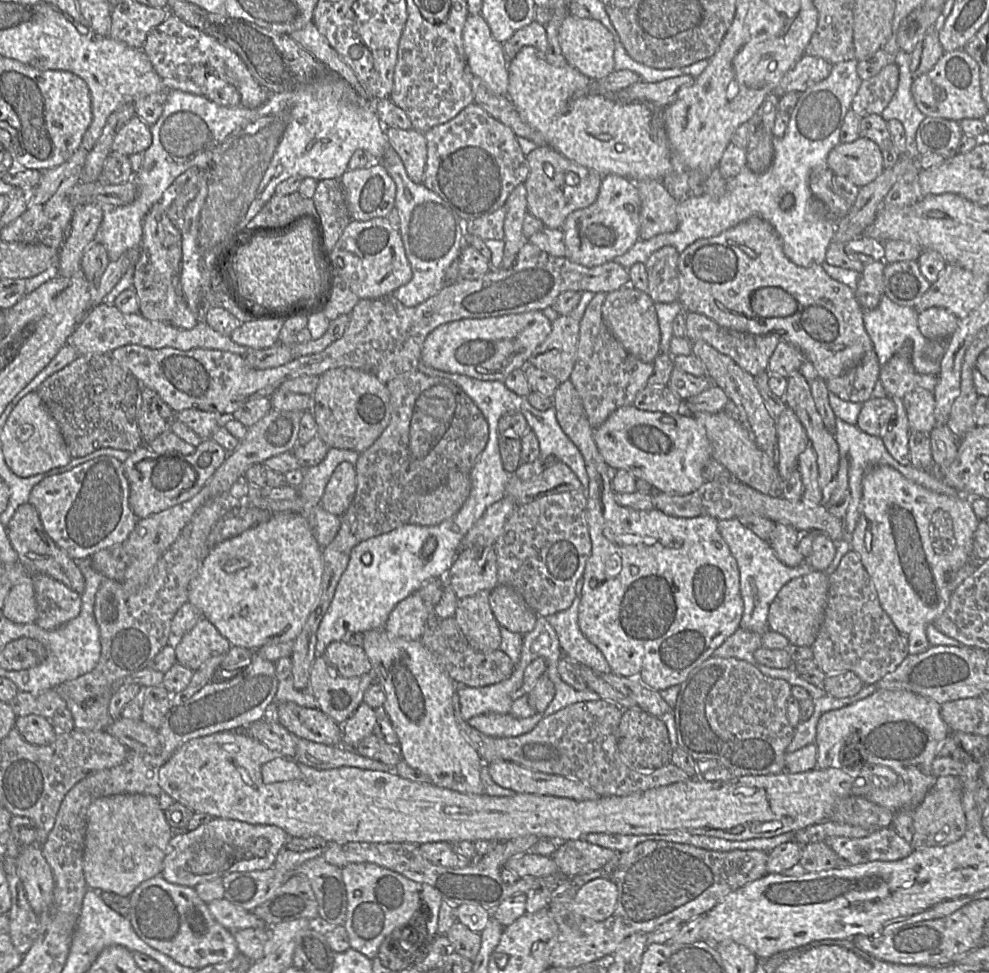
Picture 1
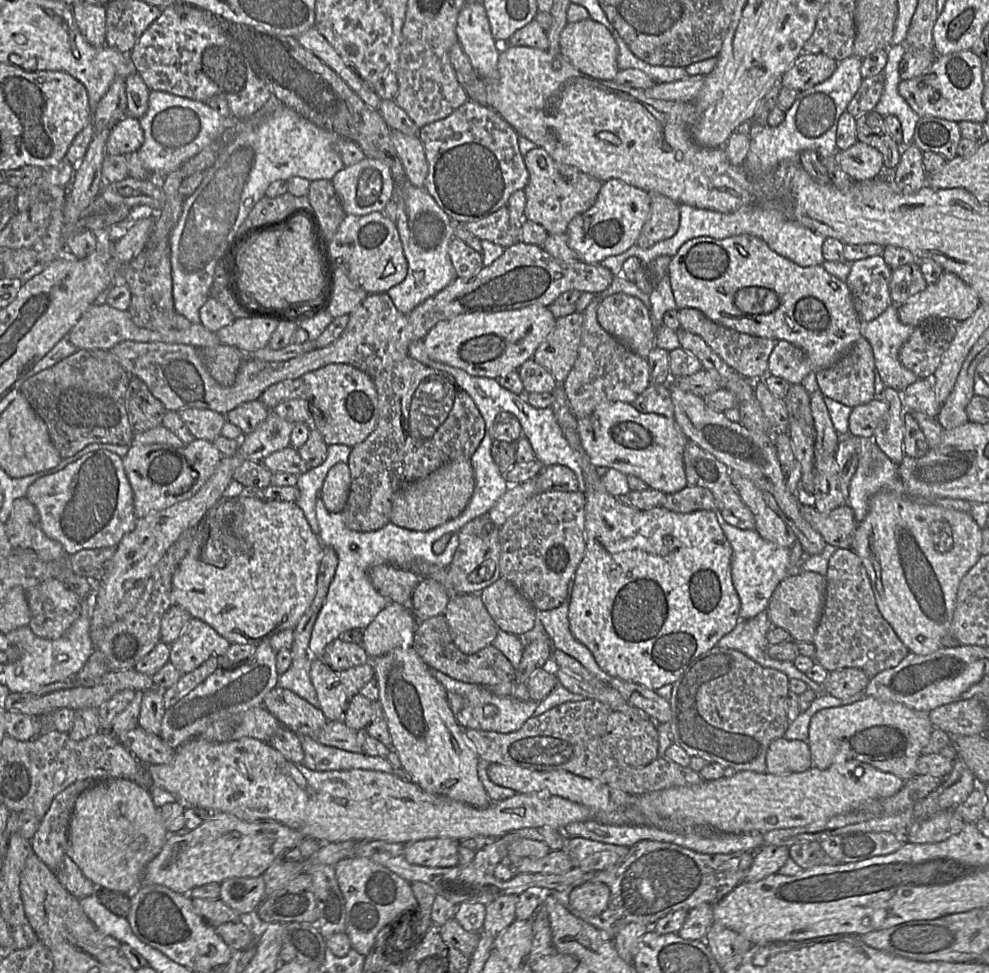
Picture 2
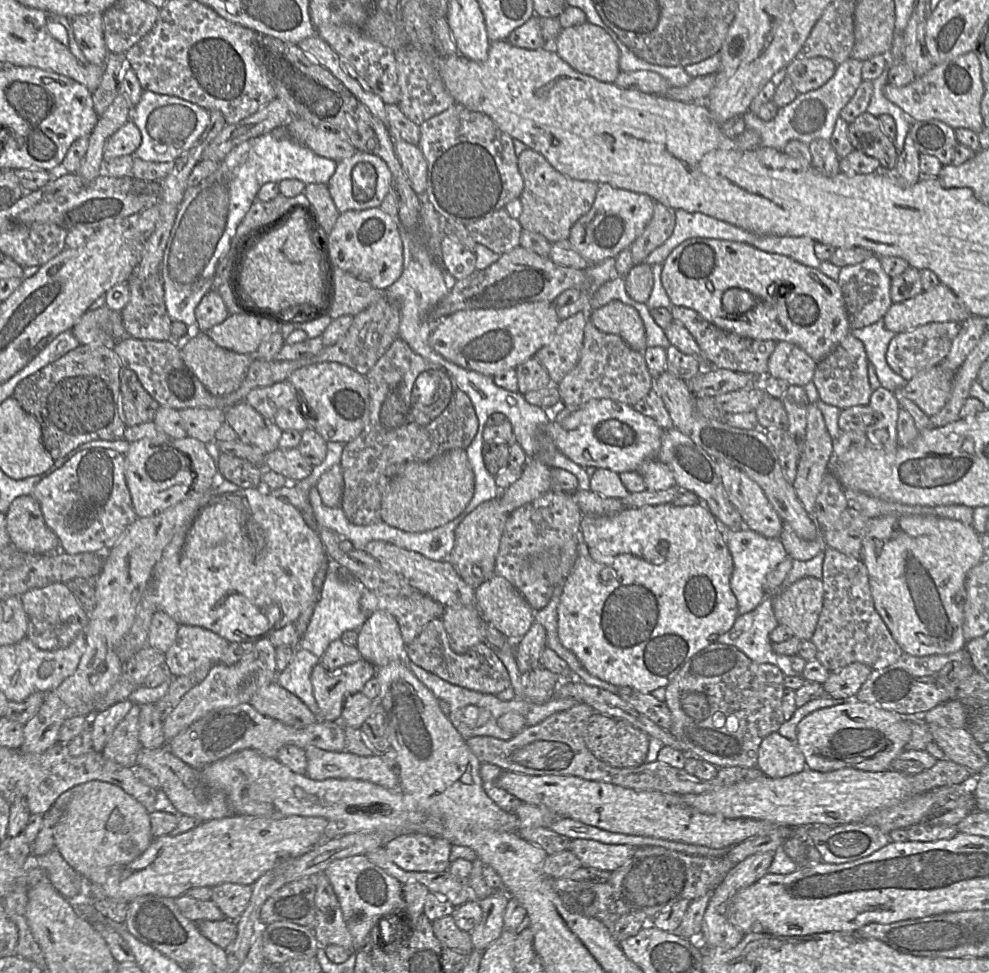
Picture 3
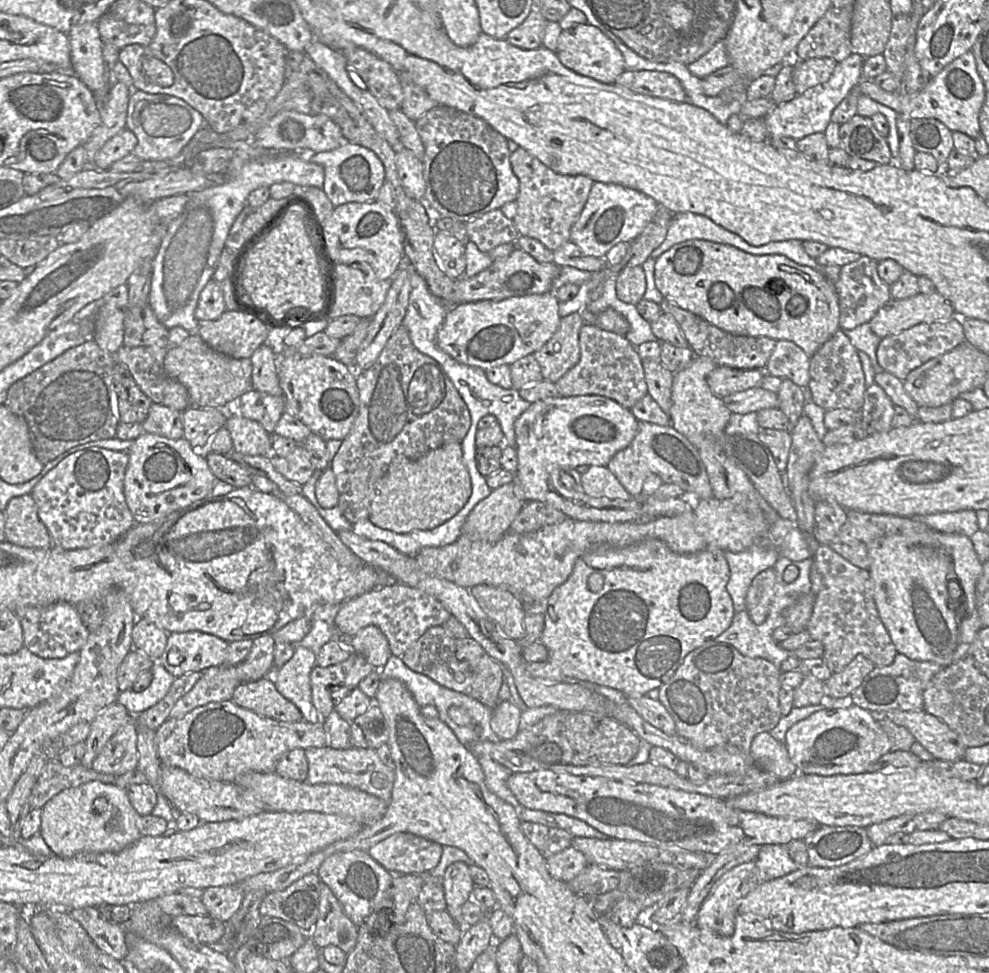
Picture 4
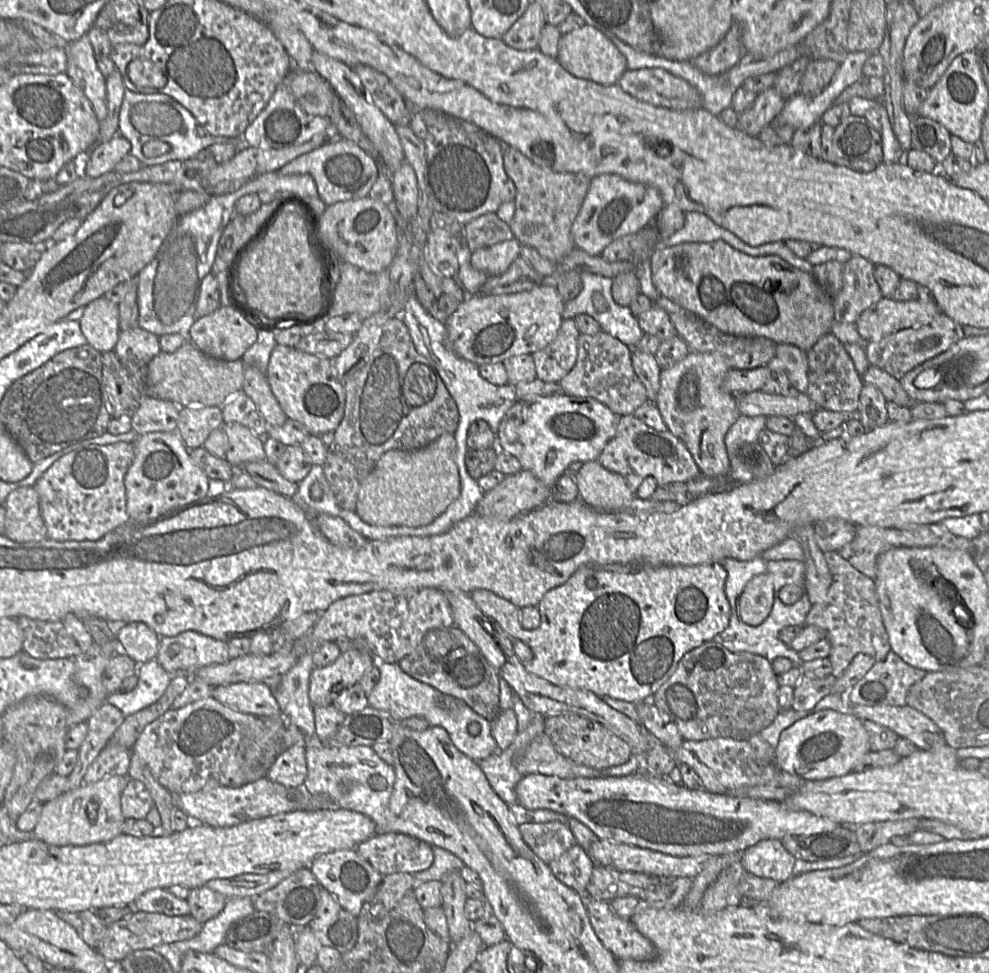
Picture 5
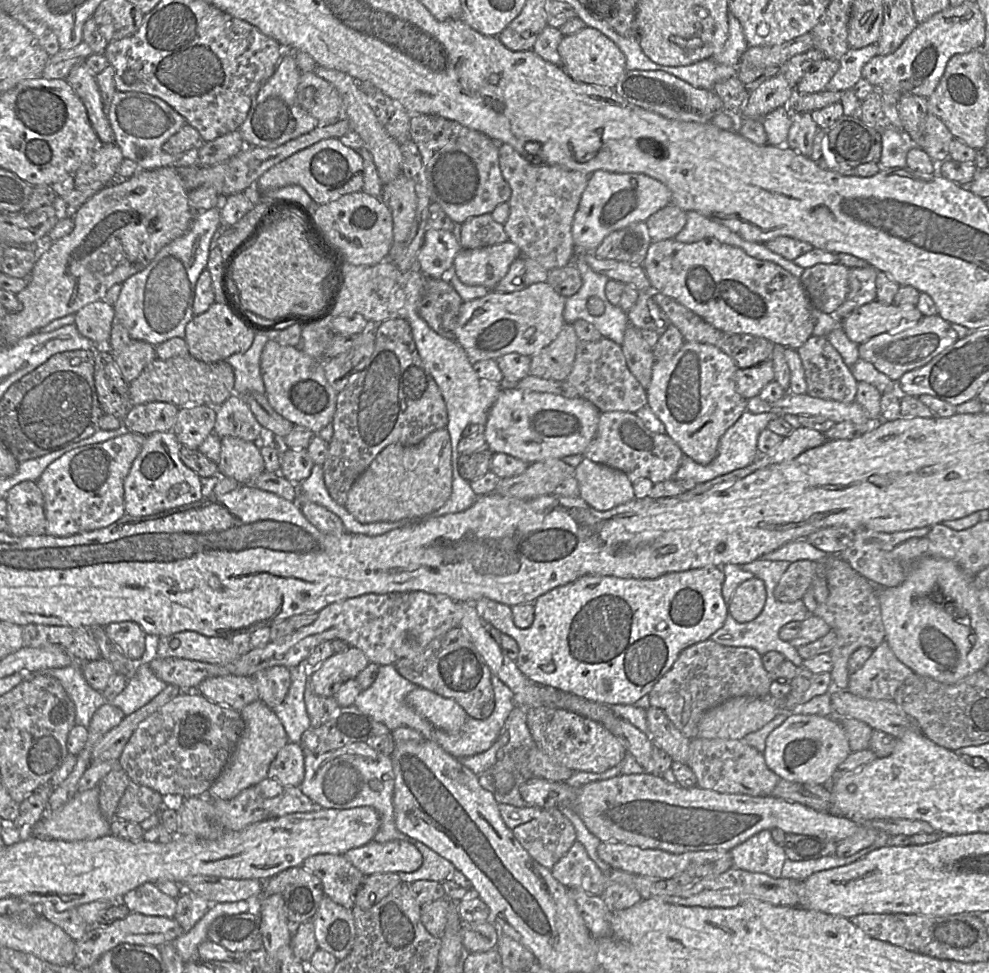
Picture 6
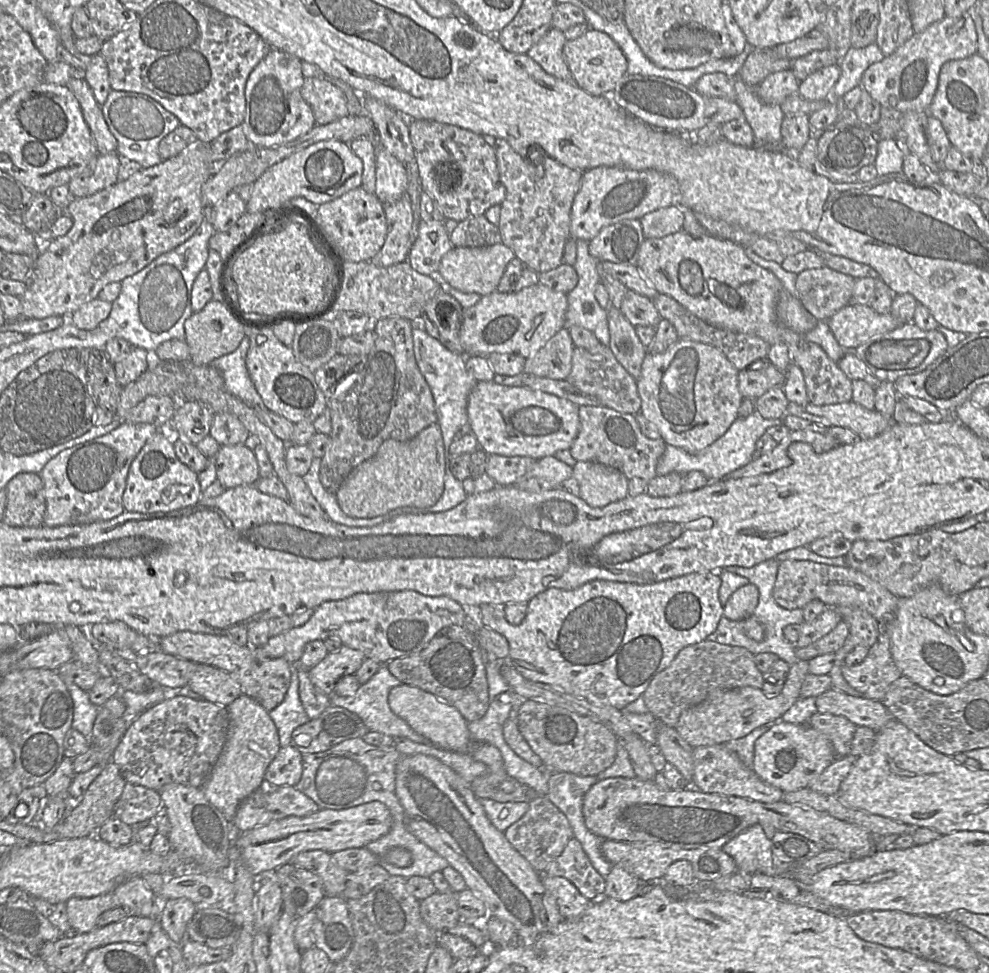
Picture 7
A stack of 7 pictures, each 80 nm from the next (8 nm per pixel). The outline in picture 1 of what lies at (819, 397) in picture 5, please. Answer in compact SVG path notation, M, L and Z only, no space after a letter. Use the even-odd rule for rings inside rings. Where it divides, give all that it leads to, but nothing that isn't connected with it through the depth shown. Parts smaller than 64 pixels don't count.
M872 349L866 352L856 366L839 377L827 380L827 389L844 401L864 403L872 397L880 368L877 355Z

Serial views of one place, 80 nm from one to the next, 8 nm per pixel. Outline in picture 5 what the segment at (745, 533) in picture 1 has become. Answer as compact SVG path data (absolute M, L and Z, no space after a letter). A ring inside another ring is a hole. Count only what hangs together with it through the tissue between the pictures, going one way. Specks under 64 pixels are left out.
M757 556L748 561L726 558L721 563L727 571L725 594L730 603L731 612L737 612L738 597L754 576L766 573L767 561Z

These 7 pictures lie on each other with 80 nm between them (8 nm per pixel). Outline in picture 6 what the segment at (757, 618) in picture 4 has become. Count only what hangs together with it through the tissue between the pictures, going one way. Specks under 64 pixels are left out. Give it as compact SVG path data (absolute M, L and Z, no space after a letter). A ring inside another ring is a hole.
M753 577L735 589L728 603L728 614L739 623L750 622L762 612L766 595L764 582Z

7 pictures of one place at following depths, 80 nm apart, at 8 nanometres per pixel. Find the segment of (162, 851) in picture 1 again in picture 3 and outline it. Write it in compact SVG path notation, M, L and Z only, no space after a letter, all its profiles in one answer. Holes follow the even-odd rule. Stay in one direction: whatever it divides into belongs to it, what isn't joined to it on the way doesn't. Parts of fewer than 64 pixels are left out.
M90 781L64 792L53 805L61 811L54 832L55 849L92 884L103 884L112 867L132 862L154 839L149 810L116 785Z

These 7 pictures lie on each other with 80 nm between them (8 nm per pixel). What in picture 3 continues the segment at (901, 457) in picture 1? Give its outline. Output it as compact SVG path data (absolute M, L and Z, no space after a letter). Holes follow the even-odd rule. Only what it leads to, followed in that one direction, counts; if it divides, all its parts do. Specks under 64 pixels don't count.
M880 386L872 392L868 405L873 410L874 415L873 423L870 424L865 431L868 443L886 452L894 452L899 446L897 436L897 419L901 406L897 397L894 392Z

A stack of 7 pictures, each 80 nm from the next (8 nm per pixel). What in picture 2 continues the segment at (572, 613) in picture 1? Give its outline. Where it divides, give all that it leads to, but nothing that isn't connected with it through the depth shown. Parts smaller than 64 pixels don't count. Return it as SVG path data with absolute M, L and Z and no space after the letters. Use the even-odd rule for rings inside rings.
M573 578L569 583L565 601L555 609L537 613L537 622L549 636L552 647L577 660L605 685L610 685L610 675L605 673L595 661L591 651L572 635L569 627L568 610Z

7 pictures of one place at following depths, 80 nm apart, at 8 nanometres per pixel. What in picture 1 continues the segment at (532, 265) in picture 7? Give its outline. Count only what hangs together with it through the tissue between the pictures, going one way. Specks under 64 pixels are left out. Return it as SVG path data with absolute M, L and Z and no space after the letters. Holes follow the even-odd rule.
M538 146L526 155L526 160L529 166L529 175L524 182L527 191L527 213L539 219L544 227L561 229L569 214L589 207L596 200L603 179L600 173L570 161L549 146Z

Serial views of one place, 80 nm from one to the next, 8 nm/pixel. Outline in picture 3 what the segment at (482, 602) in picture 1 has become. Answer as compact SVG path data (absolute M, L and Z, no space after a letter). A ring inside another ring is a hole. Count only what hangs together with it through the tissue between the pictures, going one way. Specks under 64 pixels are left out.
M445 607L442 621L456 653L464 654L475 645L485 643L486 622L476 607Z

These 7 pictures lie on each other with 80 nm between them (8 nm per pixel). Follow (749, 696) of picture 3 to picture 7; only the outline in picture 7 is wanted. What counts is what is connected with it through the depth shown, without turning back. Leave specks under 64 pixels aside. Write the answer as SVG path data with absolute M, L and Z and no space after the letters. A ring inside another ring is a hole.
M703 640L701 642L684 647L670 663L659 672L649 683L642 697L648 712L659 723L675 728L681 714L703 702L712 692L730 690L741 687L755 687L761 689L765 680L754 661L755 655L743 647L720 644L715 641Z

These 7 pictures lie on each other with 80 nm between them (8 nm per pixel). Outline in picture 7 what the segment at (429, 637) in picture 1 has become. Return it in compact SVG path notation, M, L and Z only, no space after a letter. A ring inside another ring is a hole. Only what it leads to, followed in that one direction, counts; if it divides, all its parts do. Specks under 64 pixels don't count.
M465 625L442 629L420 652L391 660L386 666L401 683L416 686L455 707L467 723L481 719L488 710L485 655Z

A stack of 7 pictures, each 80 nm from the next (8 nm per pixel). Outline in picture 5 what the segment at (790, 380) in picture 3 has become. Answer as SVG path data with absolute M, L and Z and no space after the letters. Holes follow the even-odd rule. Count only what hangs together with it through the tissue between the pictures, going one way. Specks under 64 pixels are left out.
M777 344L775 355L766 366L773 374L785 372L792 385L800 393L806 393L808 362L804 351L791 344Z

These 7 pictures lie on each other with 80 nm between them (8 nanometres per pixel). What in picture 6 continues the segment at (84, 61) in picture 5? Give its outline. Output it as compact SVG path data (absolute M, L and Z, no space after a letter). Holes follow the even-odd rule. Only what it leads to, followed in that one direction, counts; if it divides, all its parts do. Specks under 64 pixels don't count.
M81 62L71 69L66 80L85 105L89 121L100 144L114 143L115 135L103 107L96 74Z

